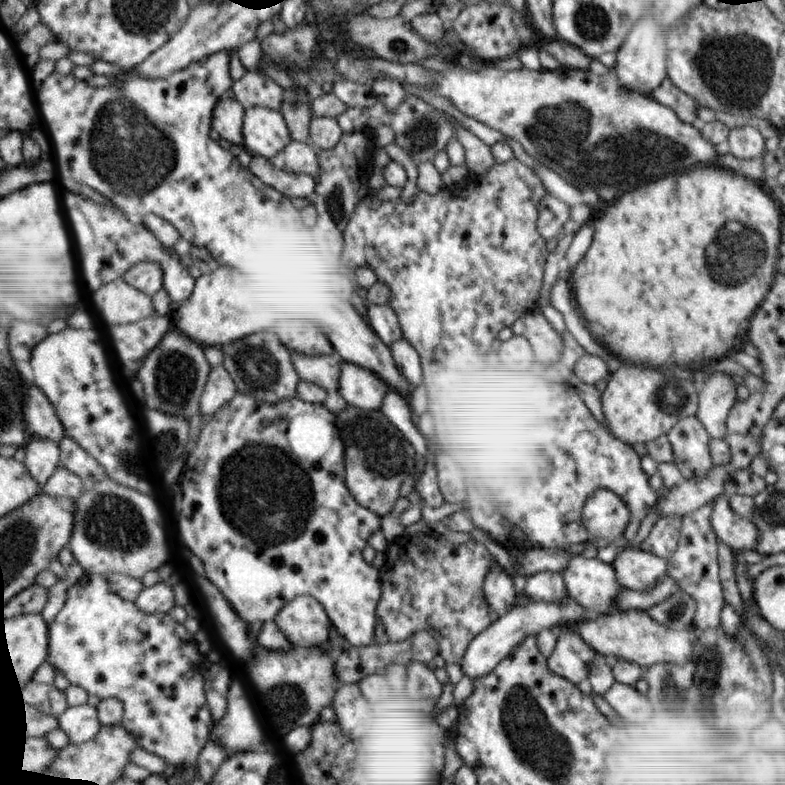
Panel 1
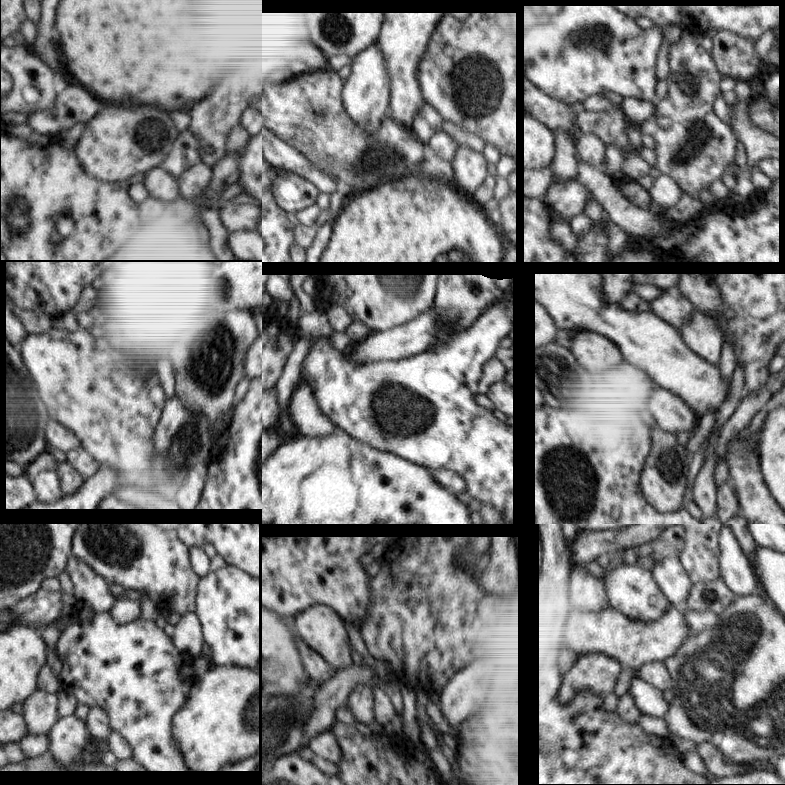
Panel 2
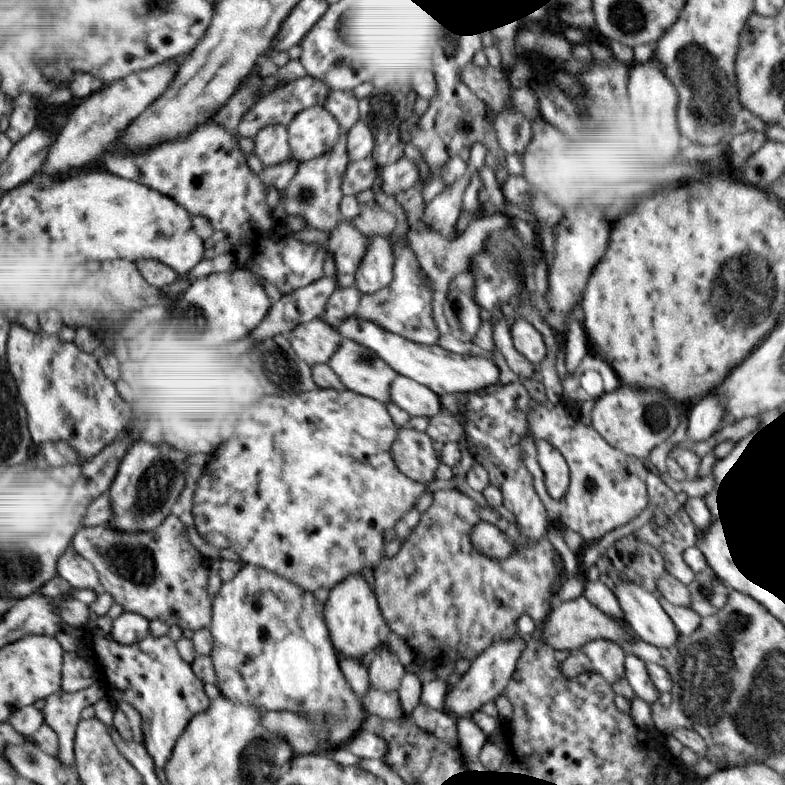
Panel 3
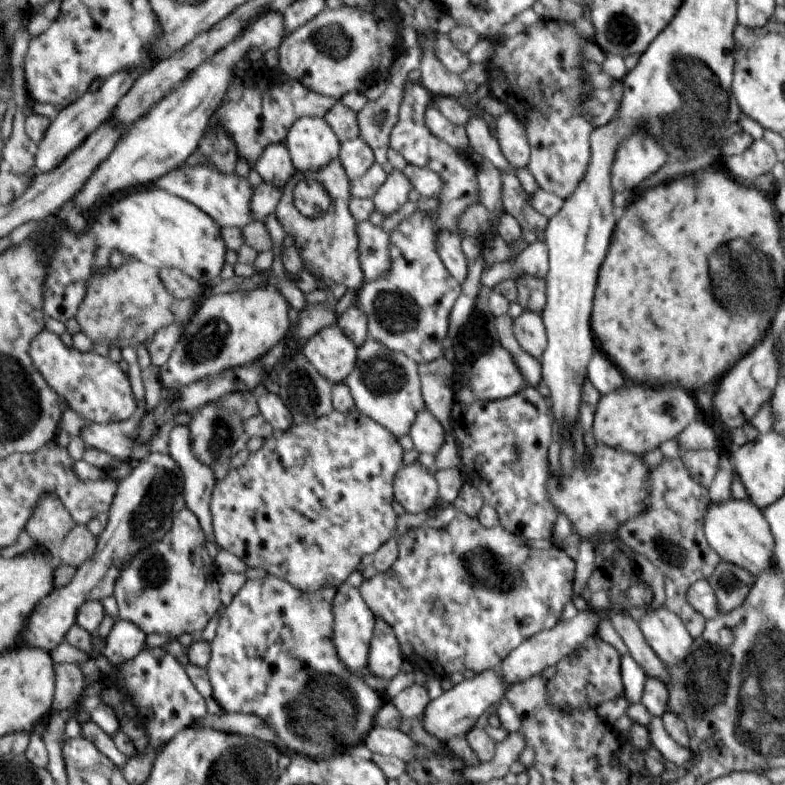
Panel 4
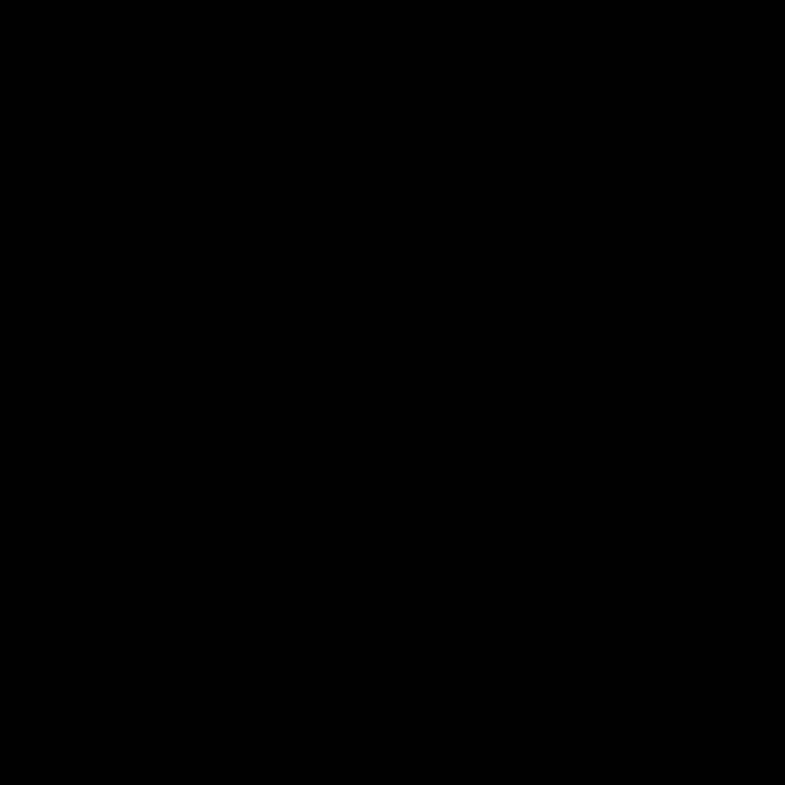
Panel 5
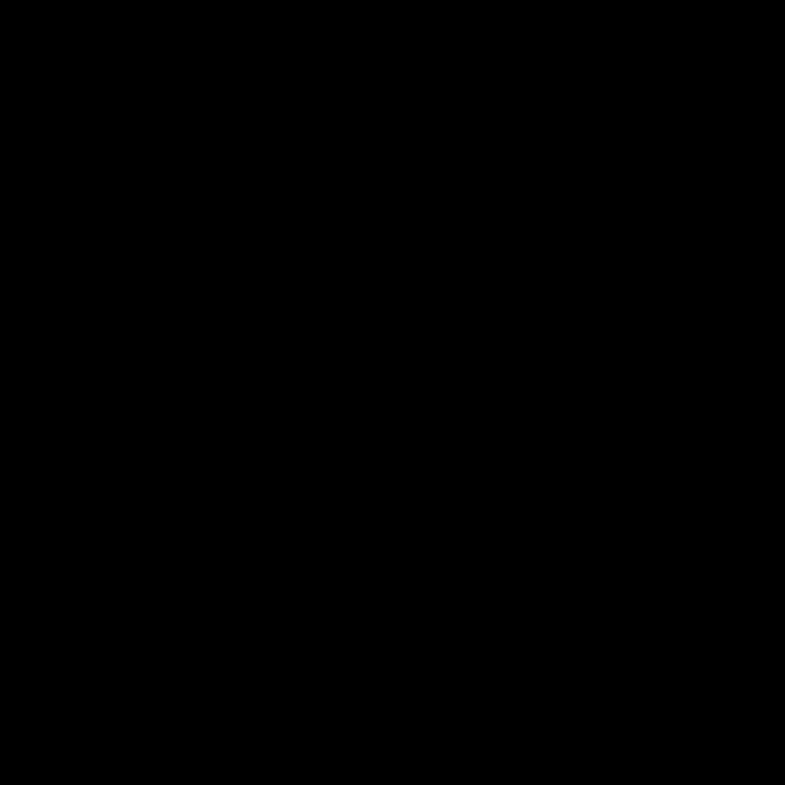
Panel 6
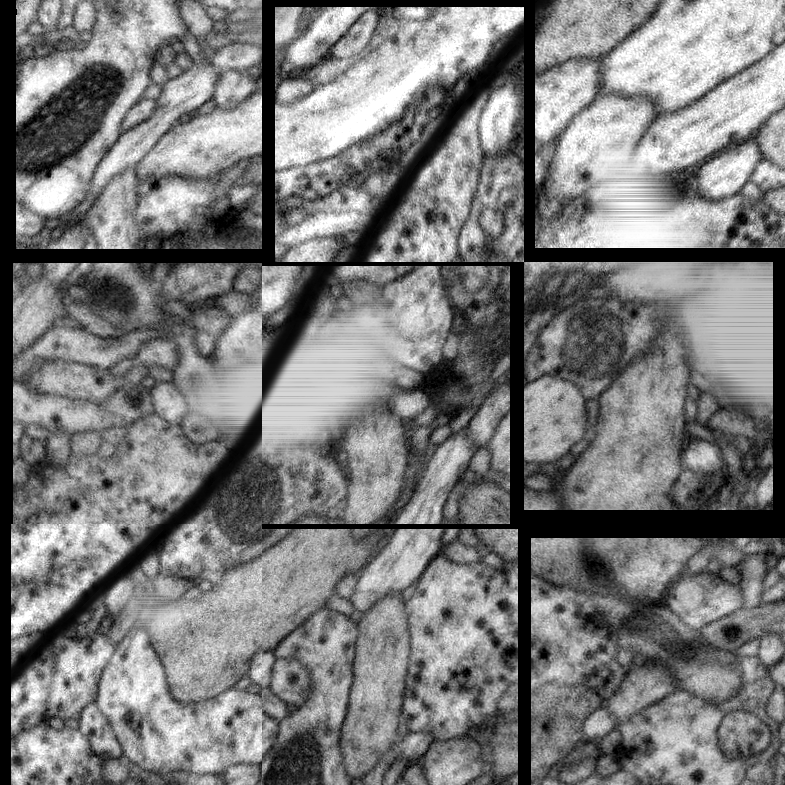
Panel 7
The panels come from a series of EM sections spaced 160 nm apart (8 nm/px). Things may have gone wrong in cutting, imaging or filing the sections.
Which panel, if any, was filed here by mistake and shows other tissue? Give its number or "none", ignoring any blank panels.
7

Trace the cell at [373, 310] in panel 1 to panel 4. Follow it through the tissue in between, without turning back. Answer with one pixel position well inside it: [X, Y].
[375, 243]

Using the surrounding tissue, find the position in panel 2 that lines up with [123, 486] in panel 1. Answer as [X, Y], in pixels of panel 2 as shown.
[113, 496]

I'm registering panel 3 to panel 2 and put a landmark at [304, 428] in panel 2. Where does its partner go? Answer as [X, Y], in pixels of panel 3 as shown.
[51, 159]

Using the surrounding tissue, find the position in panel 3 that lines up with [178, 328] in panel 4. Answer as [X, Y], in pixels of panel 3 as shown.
[160, 320]

